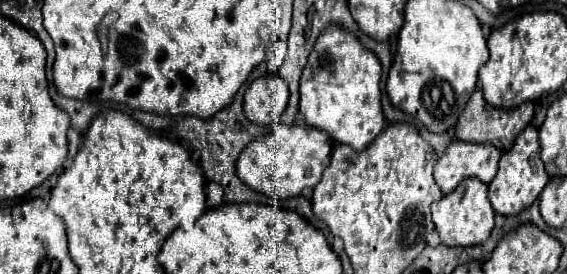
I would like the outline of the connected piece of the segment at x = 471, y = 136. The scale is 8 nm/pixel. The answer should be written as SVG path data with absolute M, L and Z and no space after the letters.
M477 86L477 90L473 92L471 100L467 102L465 110L461 112L459 120L457 120L457 126L455 126L455 136L459 140L465 140L465 142L479 142L479 144L491 144L491 146L497 146L499 150L509 150L517 138L517 134L531 124L533 120L533 110L535 110L535 104L533 102L523 102L521 106L513 108L513 110L503 110L503 108L493 108L485 102L483 98L483 92L481 88Z

